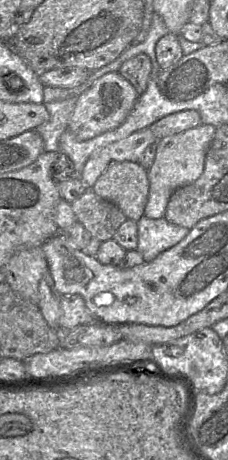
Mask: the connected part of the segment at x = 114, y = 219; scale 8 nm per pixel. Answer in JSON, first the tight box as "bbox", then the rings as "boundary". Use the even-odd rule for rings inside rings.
{"bbox":[71,190,127,242],"boundary":[[[86,190],[71,203],[72,211],[92,238],[104,242],[113,238],[127,220],[123,212],[112,202]]]}

